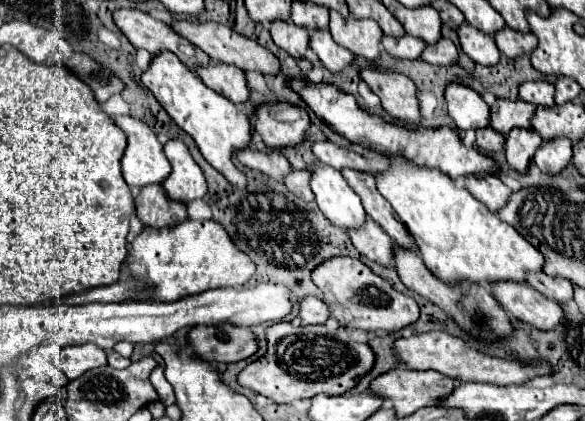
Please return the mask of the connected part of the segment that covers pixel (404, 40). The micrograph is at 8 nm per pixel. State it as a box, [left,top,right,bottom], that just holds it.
[381,36,425,58]

